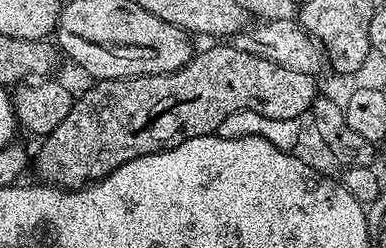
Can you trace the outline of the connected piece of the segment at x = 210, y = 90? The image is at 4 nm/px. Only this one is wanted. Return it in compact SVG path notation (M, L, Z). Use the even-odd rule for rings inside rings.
M214 44L211 50L206 50L203 54L195 53L190 61L185 66L181 66L176 72L145 74L139 78L103 78L95 81L91 90L84 91L82 95L79 93L75 97L72 112L68 112L68 116L64 116L63 122L51 134L45 135L41 139L42 147L38 150L38 159L35 162L33 159L32 162L32 170L38 173L37 181L42 184L57 184L63 188L81 188L91 182L98 181L99 178L107 178L116 168L120 168L120 164L124 164L128 160L136 160L140 156L148 156L149 154L159 154L184 144L184 140L189 138L199 138L205 134L213 134L218 131L220 124L224 120L228 120L228 116L232 116L236 112L244 112L245 110L260 112L260 116L268 116L272 120L298 120L301 119L301 114L303 116L309 115L310 108L314 105L314 99L319 97L320 94L320 86L315 75L296 72L293 68L284 68L281 64L272 64L272 60L264 60L260 56L244 52L236 44L222 45L226 44Z

